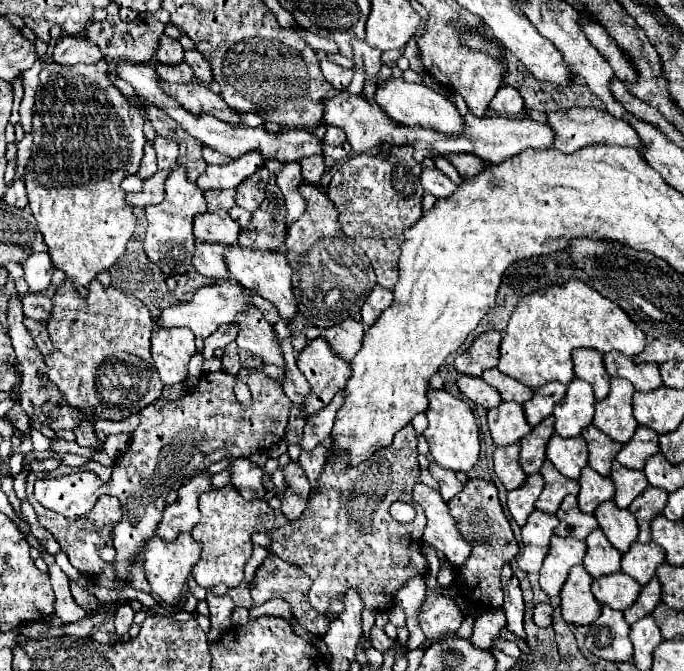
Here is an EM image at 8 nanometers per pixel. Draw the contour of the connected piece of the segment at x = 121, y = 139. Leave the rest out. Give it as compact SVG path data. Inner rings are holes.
M102 60L100 64L76 64L74 68L64 68L60 64L52 64L52 66L46 66L44 64L44 70L40 72L40 90L36 92L36 114L34 114L34 126L32 126L32 136L34 136L34 148L32 148L32 156L30 156L30 164L26 166L26 172L24 172L24 180L26 180L26 190L28 190L28 202L30 202L30 208L32 208L32 214L38 222L38 230L42 232L44 236L44 242L48 246L48 254L52 258L52 264L62 270L66 274L68 280L72 280L76 292L80 296L88 296L88 286L90 282L100 274L100 272L106 272L110 270L116 260L126 252L126 244L130 240L130 236L134 234L134 212L132 212L132 206L126 204L124 200L124 190L120 188L120 182L130 176L130 174L136 174L138 168L140 168L140 160L142 160L142 154L144 154L144 132L142 132L142 126L144 126L144 118L142 114L138 112L136 106L132 106L128 102L128 98L124 98L120 94L120 90L110 82L108 78L108 64Z

